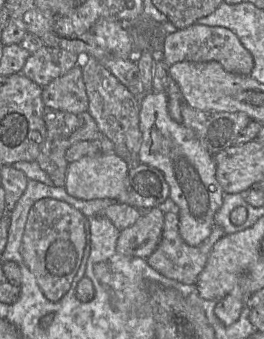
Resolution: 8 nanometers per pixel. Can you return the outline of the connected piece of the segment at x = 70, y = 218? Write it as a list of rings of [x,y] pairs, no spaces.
[[[52,198],[34,203],[29,211],[21,243],[21,255],[51,302],[60,301],[69,291],[81,265],[86,246],[86,217],[76,208]]]

